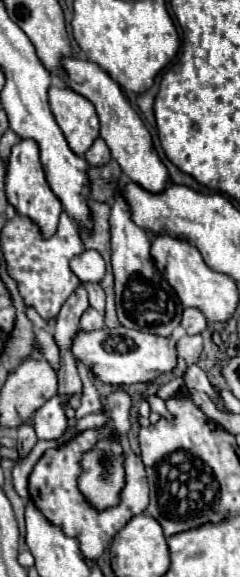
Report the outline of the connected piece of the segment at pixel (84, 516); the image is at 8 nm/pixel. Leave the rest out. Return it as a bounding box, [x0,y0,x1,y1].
[28,425,150,561]

